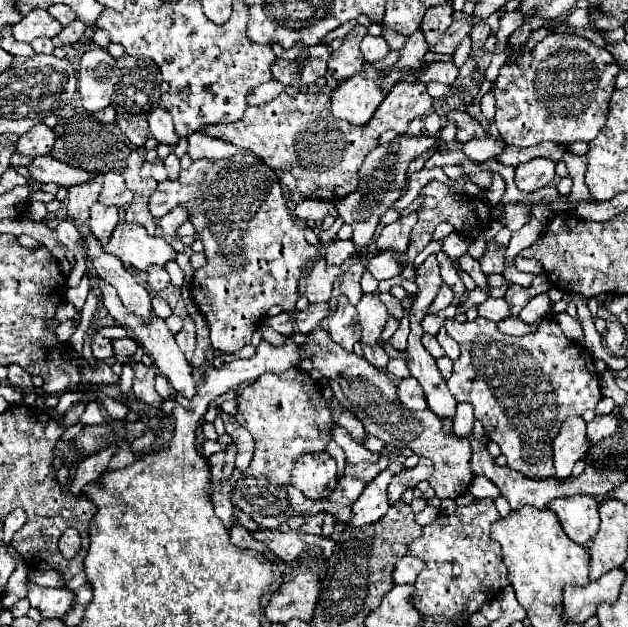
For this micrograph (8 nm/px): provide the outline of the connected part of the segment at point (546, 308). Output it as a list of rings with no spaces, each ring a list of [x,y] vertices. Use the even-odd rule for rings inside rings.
[[[541,293],[541,295],[533,297],[533,299],[525,305],[525,309],[521,311],[519,319],[525,321],[525,323],[535,323],[539,317],[551,313],[551,309],[553,309],[553,303],[551,303],[549,295],[547,295],[547,293]]]

